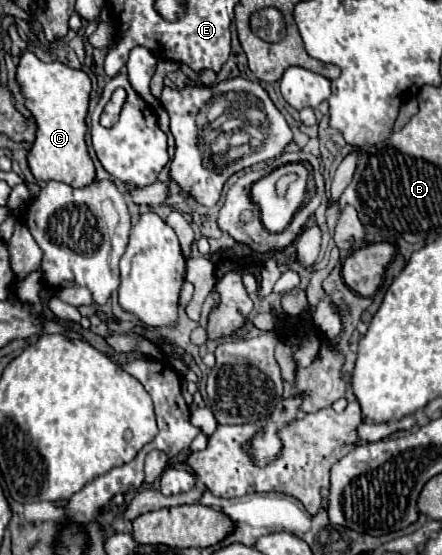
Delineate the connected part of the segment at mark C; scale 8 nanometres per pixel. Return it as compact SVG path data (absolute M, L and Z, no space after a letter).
M24 50L18 64L18 82L22 84L26 106L38 124L38 134L28 154L28 166L34 178L44 182L58 180L74 188L90 186L96 178L96 170L84 142L88 98L92 90L88 74L58 62L46 64Z

